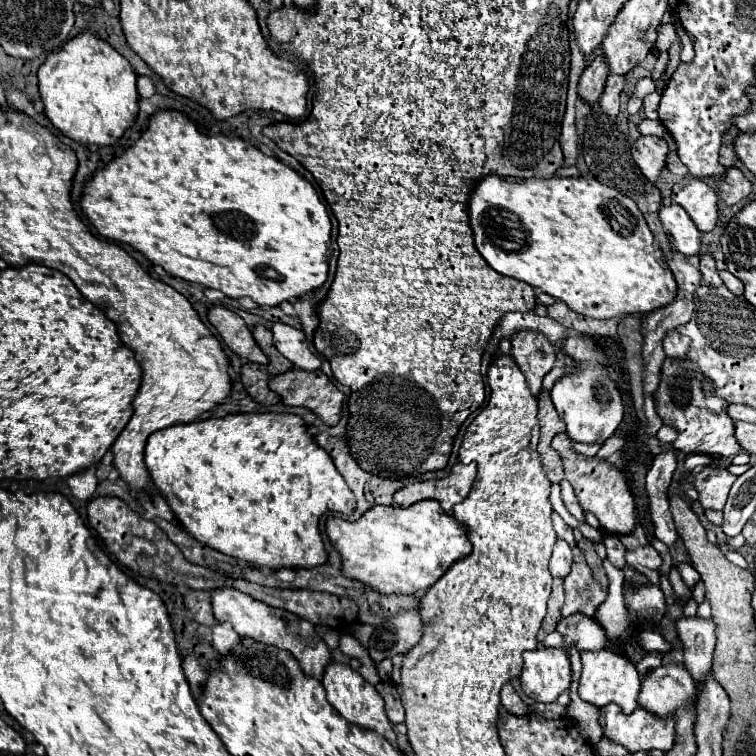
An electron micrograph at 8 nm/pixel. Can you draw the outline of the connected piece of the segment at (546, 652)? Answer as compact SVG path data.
M538 648L524 652L522 692L534 702L550 704L570 686L570 662L562 648Z

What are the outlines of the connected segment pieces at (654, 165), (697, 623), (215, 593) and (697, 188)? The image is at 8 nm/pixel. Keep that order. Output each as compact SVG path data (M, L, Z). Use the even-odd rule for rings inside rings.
M640 136L632 148L632 158L638 164L638 168L642 170L642 174L656 182L656 178L660 176L662 168L664 168L664 160L668 154L668 144L662 138L656 136Z
M682 616L676 622L676 630L680 640L684 642L684 664L694 678L694 684L702 686L712 668L716 624L714 620Z
M236 588L212 590L212 608L214 608L216 620L218 622L230 622L240 638L252 638L260 644L274 646L274 648L280 648L280 650L288 650L298 660L298 664L300 664L300 668L306 676L322 680L324 668L332 662L330 648L316 634L314 626L310 622L298 618L296 614L288 612L288 610L266 606L264 602L254 600L252 596L236 590Z
M686 176L672 188L672 202L680 204L700 232L708 232L718 220L718 196L712 186L700 178Z

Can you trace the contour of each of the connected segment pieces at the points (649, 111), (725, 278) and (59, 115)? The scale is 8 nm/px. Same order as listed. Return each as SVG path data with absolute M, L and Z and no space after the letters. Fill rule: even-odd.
M652 92L644 98L644 116L650 120L658 120L658 104L660 104L660 94Z
M720 270L718 272L720 274L720 278L722 278L722 282L724 282L724 286L734 294L734 296L742 296L742 292L744 292L744 286L742 286L742 282L736 278L736 276L732 276L728 270Z
M90 32L78 34L46 58L38 68L38 90L42 104L46 102L50 124L82 146L114 146L138 116L140 96L132 66L108 42Z

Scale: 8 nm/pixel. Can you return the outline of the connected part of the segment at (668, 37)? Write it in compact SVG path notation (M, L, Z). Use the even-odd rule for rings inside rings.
M660 24L660 28L658 28L658 38L656 38L656 48L658 48L660 52L664 52L664 50L670 48L670 44L672 44L676 38L678 38L678 36L676 36L676 30L674 30L672 24Z

